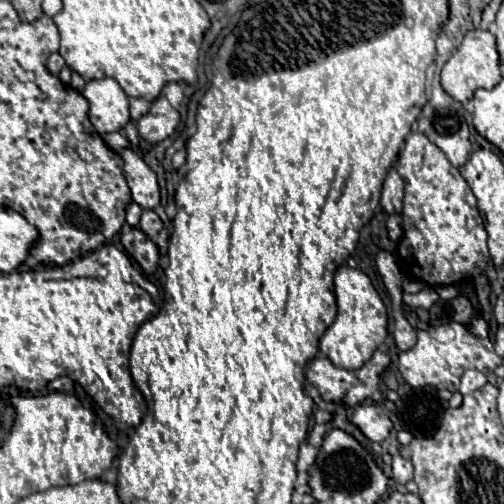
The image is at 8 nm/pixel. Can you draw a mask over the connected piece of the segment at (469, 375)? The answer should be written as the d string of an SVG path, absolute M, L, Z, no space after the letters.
M467 370L463 376L461 376L461 394L469 394L477 388L483 388L487 384L487 376L479 370Z

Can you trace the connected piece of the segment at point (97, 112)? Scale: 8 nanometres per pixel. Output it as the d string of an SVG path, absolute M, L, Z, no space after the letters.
M113 78L89 80L81 94L89 100L89 120L99 134L125 128L129 122L129 102Z

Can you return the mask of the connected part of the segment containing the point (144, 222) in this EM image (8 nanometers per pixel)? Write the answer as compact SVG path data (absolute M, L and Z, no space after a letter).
M143 210L139 228L141 228L151 240L155 240L157 232L163 228L163 222L161 222L161 218L155 214L155 210Z

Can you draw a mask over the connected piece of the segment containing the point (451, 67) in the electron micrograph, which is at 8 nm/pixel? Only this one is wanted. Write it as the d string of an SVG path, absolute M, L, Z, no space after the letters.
M471 30L465 34L457 52L445 62L441 70L441 84L445 92L463 102L465 98L473 98L477 88L493 88L501 80L501 58L497 52L497 40L489 30Z

